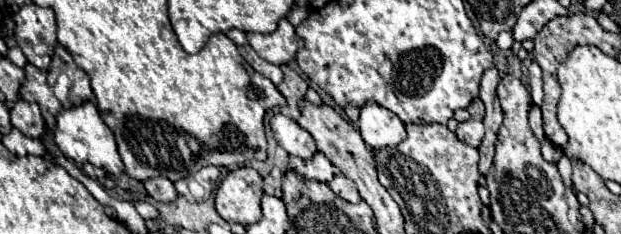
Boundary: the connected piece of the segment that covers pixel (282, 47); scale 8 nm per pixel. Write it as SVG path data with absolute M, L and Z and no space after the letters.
M281 19L277 31L269 35L261 33L247 33L249 45L259 53L259 57L267 59L273 65L285 65L295 59L297 51L303 47L303 39L295 33L295 27Z

